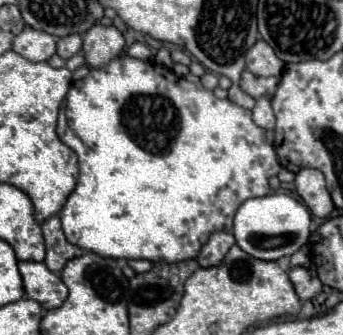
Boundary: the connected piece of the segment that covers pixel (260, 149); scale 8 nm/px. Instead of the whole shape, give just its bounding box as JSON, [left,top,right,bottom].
[57,56,281,262]

